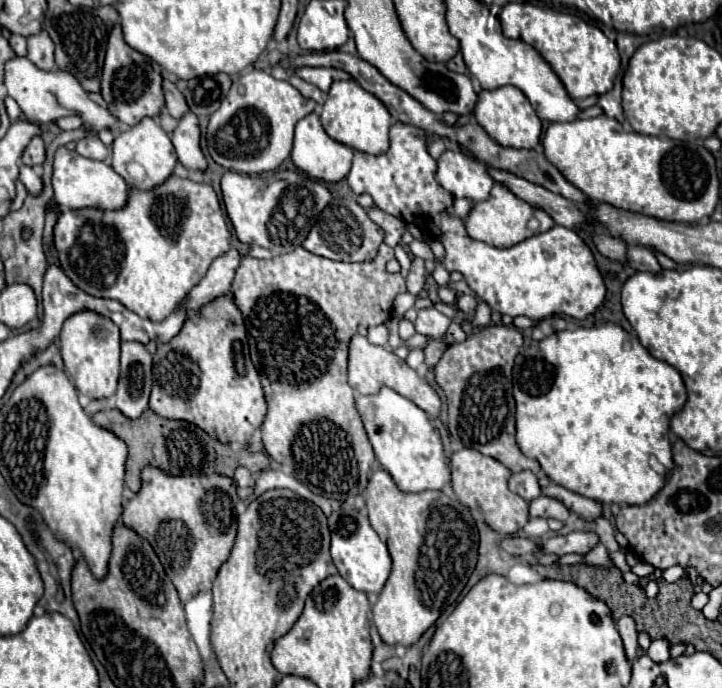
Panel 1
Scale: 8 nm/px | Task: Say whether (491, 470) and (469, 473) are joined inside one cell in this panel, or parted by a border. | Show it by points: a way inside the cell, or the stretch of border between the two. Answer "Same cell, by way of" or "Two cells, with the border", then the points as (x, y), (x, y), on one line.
Same cell, by way of (486, 477)

